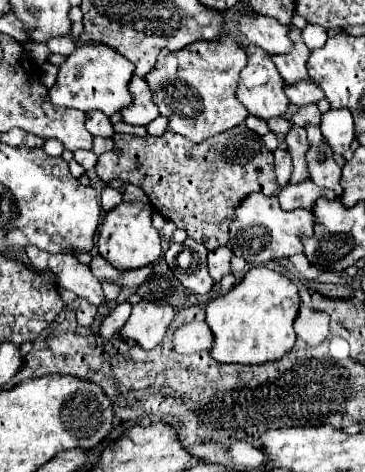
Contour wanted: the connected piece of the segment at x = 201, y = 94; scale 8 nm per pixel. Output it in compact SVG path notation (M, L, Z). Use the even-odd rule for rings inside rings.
M228 35L222 41L198 41L180 51L162 51L156 67L146 75L160 113L170 119L170 131L194 143L240 125L248 111L236 97L240 71L246 67L246 51Z

